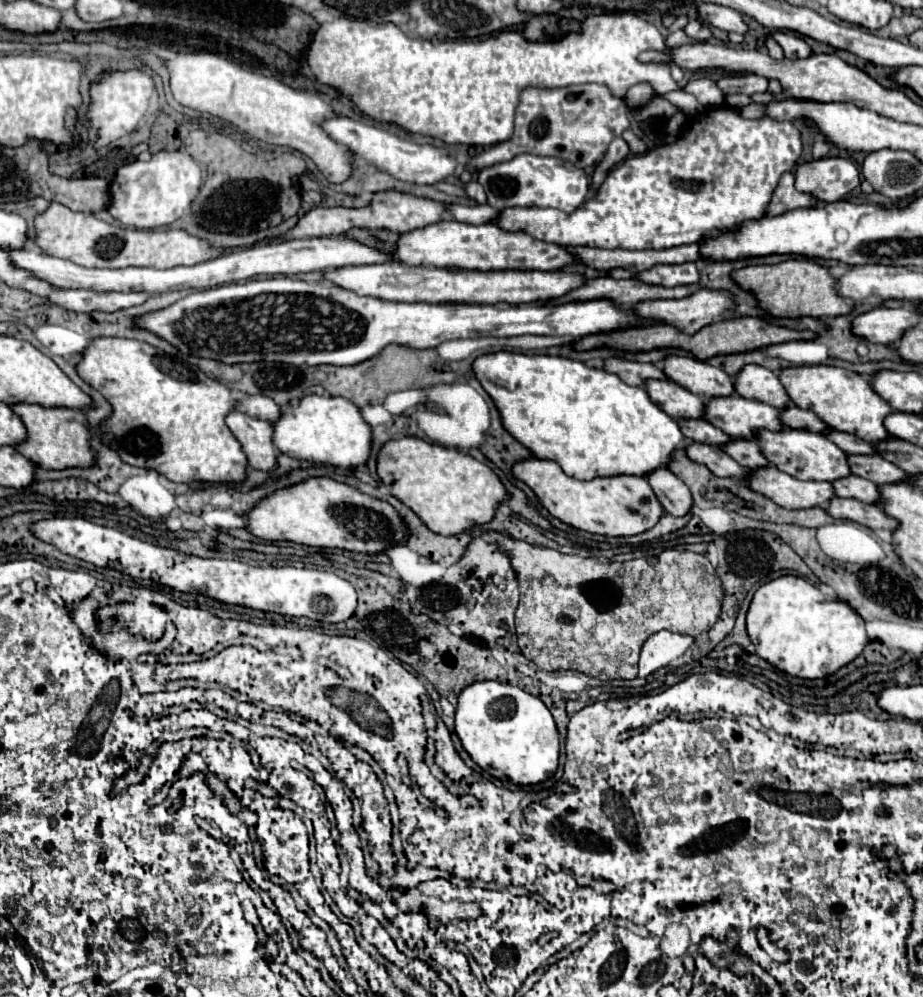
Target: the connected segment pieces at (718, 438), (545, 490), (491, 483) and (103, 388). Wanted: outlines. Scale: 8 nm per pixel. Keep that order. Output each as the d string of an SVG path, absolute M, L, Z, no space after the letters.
M678 420L678 424L682 426L682 434L694 442L702 442L710 446L724 446L732 440L728 434L724 434L720 428L712 426L706 420Z
M530 458L526 462L518 462L514 466L514 476L526 482L538 496L540 504L558 520L564 524L570 524L574 528L592 532L592 534L604 534L604 536L634 536L650 530L664 514L664 508L660 500L656 498L652 486L648 484L646 478L640 476L614 476L614 478L594 478L594 480L576 480L572 476L566 476L564 470L552 462L552 460L540 460L540 458Z
M398 438L386 442L378 456L378 476L384 486L390 488L392 496L406 502L406 506L410 506L422 518L422 522L430 526L430 530L442 536L456 536L464 530L490 522L496 514L496 508L510 498L510 492L490 466L456 448L446 448L442 444L426 442L422 438Z
M96 338L86 348L78 374L94 390L98 390L114 408L110 420L102 424L104 442L118 450L124 462L164 474L172 482L244 482L248 476L248 458L226 426L226 416L234 410L236 398L222 382L206 376L198 366L180 362L162 354L154 346L128 338Z

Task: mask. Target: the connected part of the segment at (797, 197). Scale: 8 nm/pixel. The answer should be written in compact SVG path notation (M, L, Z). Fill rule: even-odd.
M786 172L782 174L778 186L774 188L772 200L766 208L768 216L778 216L784 214L788 210L796 210L796 208L808 208L808 206L818 206L820 202L816 198L812 198L810 194L802 194L794 188L794 174Z

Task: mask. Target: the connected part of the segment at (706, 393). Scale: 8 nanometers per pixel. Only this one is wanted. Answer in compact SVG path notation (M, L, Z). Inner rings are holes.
M668 356L664 360L664 374L692 394L704 396L708 400L732 396L736 392L734 380L724 370L690 356Z

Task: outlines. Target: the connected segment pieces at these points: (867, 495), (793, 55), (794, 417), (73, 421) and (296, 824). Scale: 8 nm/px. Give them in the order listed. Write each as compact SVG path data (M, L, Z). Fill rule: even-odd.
M860 476L840 478L838 482L832 482L832 486L836 494L842 498L856 498L864 504L882 504L878 486L866 478L860 478Z
M776 30L772 36L774 36L774 40L784 48L784 56L790 58L790 60L796 60L796 58L808 58L808 56L812 54L810 46L808 46L802 38L794 36L792 32Z
M794 404L790 408L786 408L786 410L782 410L780 414L782 414L782 422L786 422L788 428L816 432L816 434L822 434L822 432L828 430L828 424L822 422L814 412L802 410L802 408L794 406Z
M16 404L12 410L22 418L28 428L28 440L16 446L16 450L30 458L36 466L44 470L64 470L64 468L88 468L96 462L96 452L90 446L90 424L82 410L68 408L42 408L36 404Z
M270 798L264 800L264 808L268 808L268 810L264 810L264 818L258 818L258 823L256 825L257 840L252 842L254 859L263 871L263 875L266 879L269 879L270 874L283 877L287 883L297 888L301 897L304 898L310 908L314 910L314 875L318 874L319 871L316 864L317 852L314 836L313 834L310 835L309 842L309 833L303 821L300 819L304 817L305 812L302 807L289 799L281 798L279 800L279 807L282 809L278 807L277 803L272 804L272 801L273 799L270 800ZM259 839L262 844L262 849ZM274 842L277 842L277 844Z

